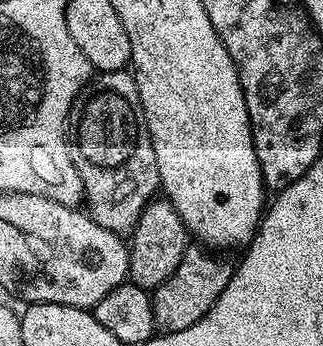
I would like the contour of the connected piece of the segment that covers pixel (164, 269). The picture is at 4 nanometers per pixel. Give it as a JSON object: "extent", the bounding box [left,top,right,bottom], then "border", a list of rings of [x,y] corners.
{"extent":[128,198,190,290],"border":[[[166,198],[152,199],[142,210],[135,228],[130,233],[128,275],[131,283],[145,290],[155,290],[174,274],[174,270],[178,270],[182,254],[186,254],[189,246],[190,233],[178,210],[174,210],[174,206]]]}

